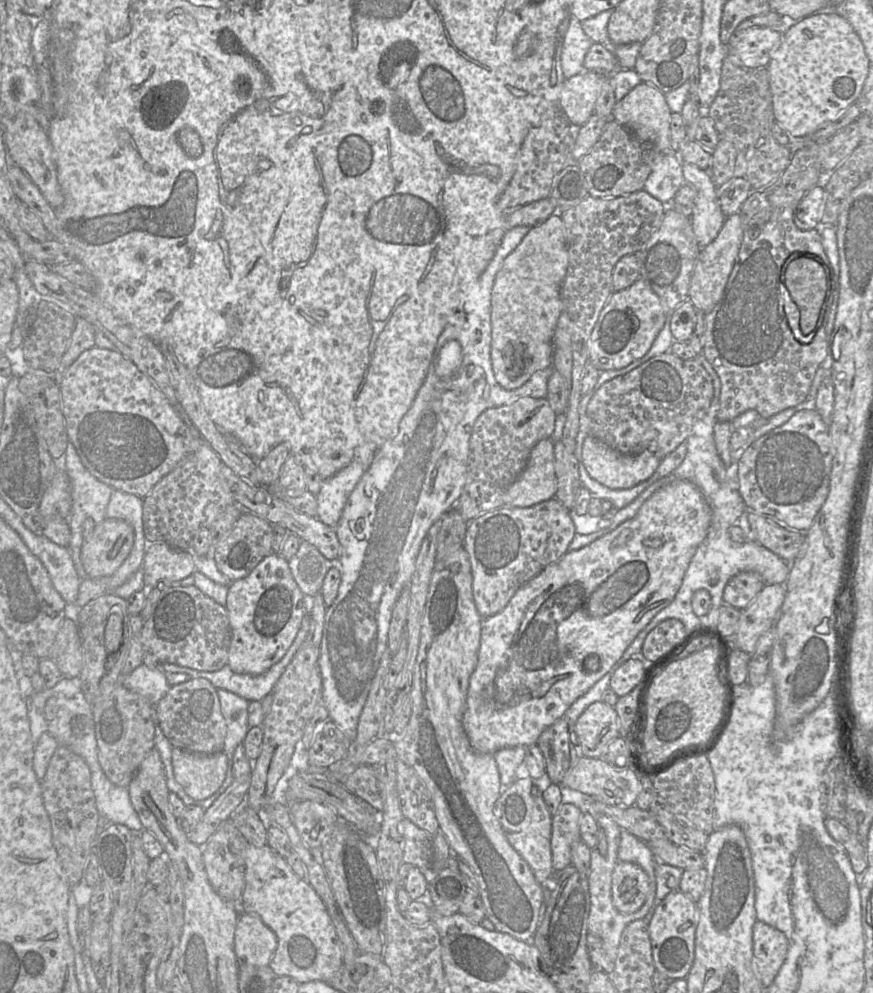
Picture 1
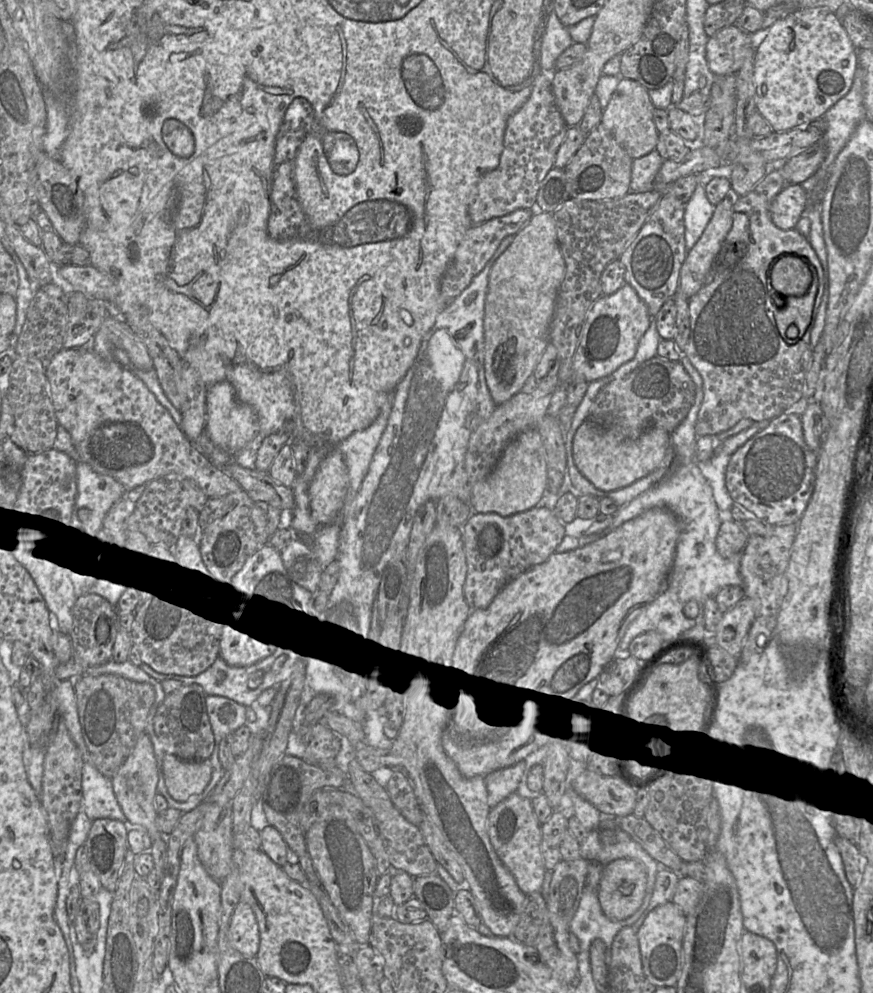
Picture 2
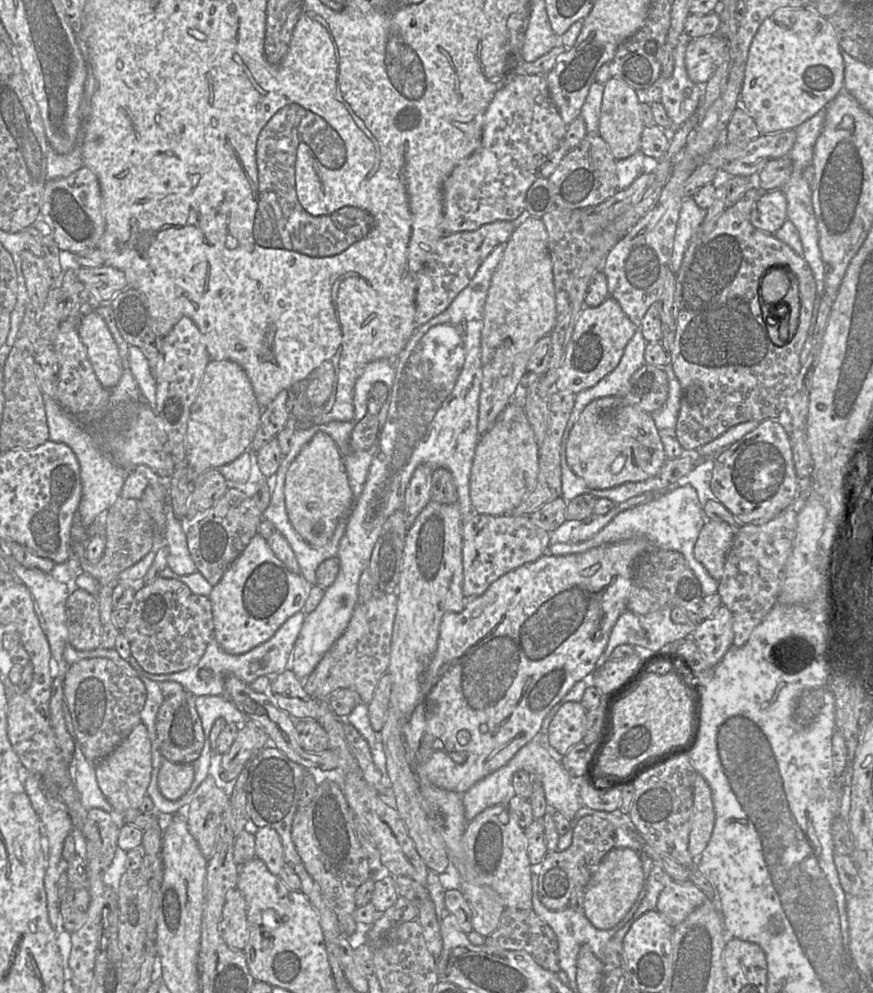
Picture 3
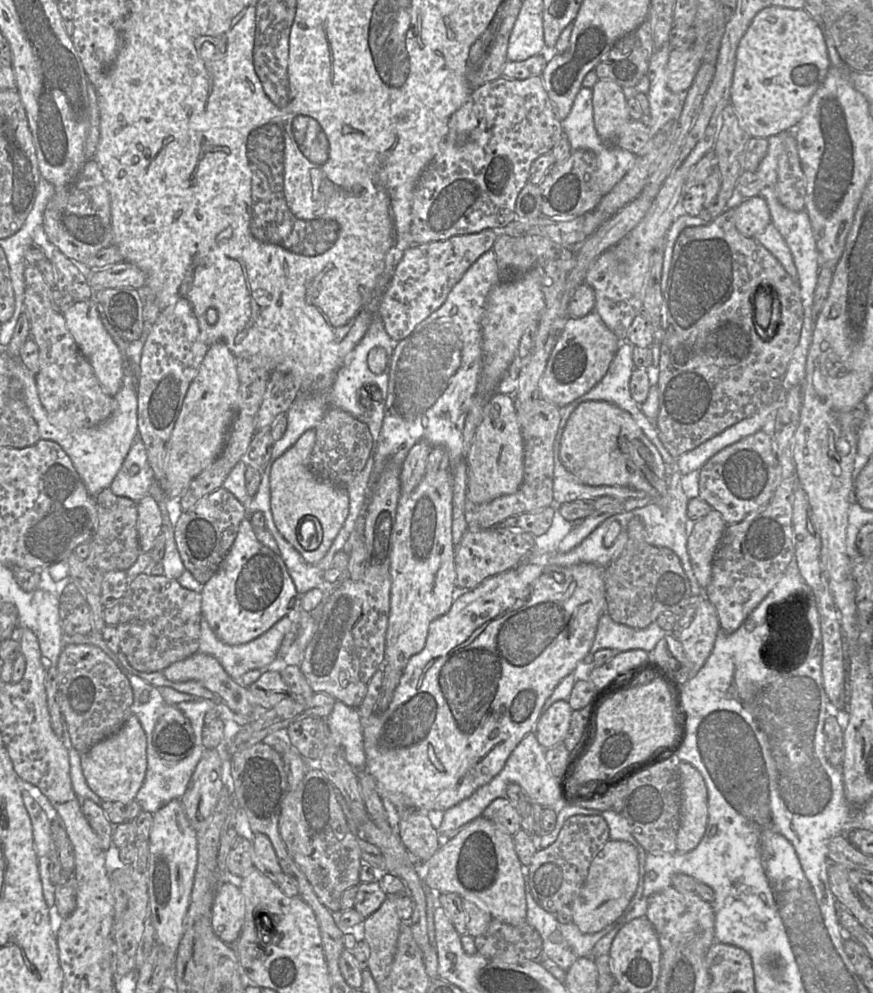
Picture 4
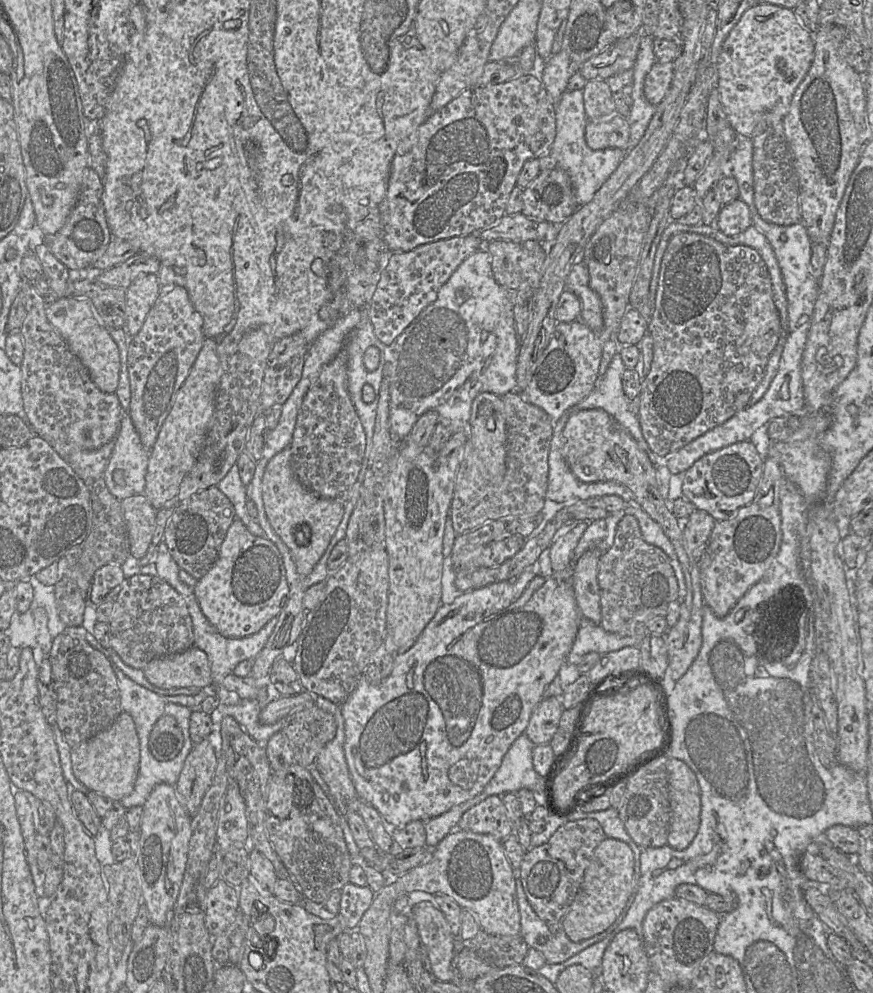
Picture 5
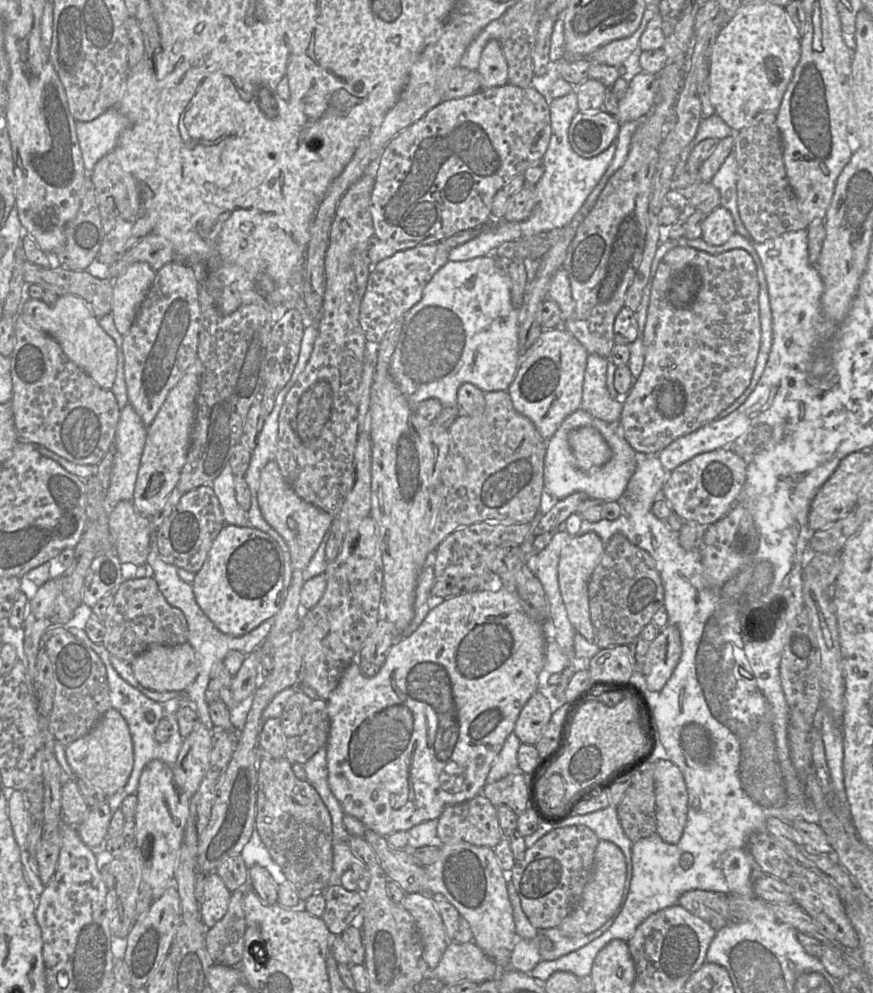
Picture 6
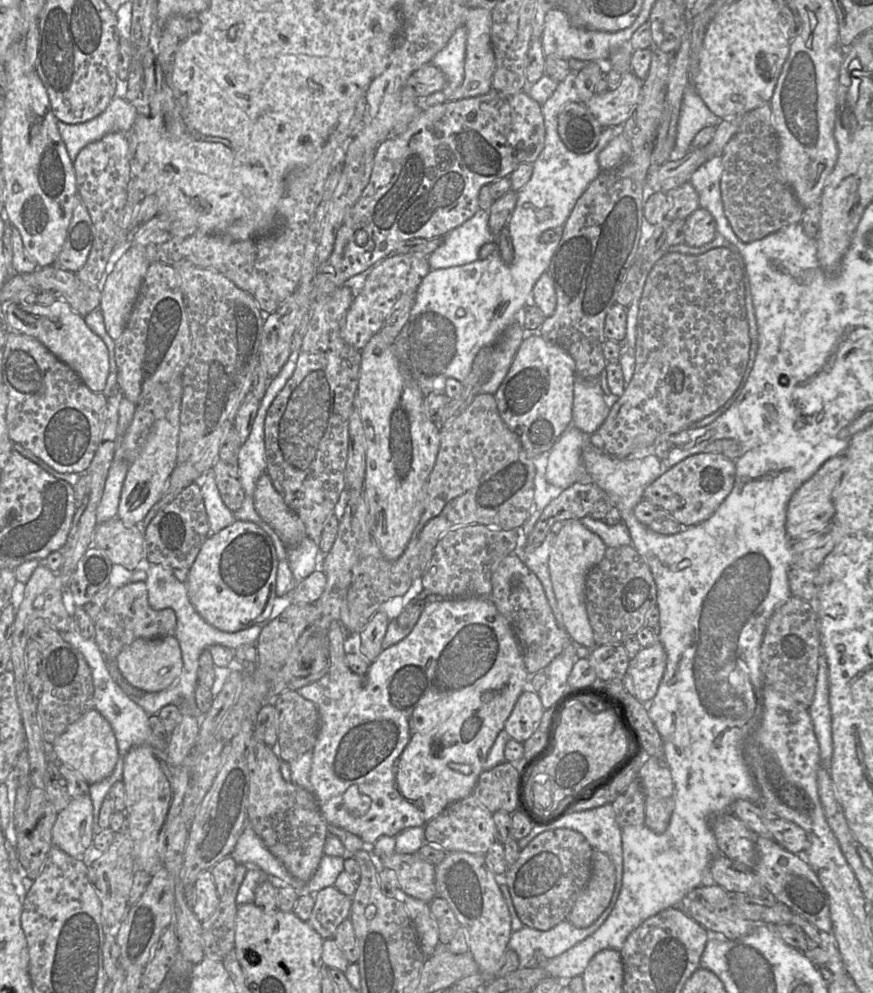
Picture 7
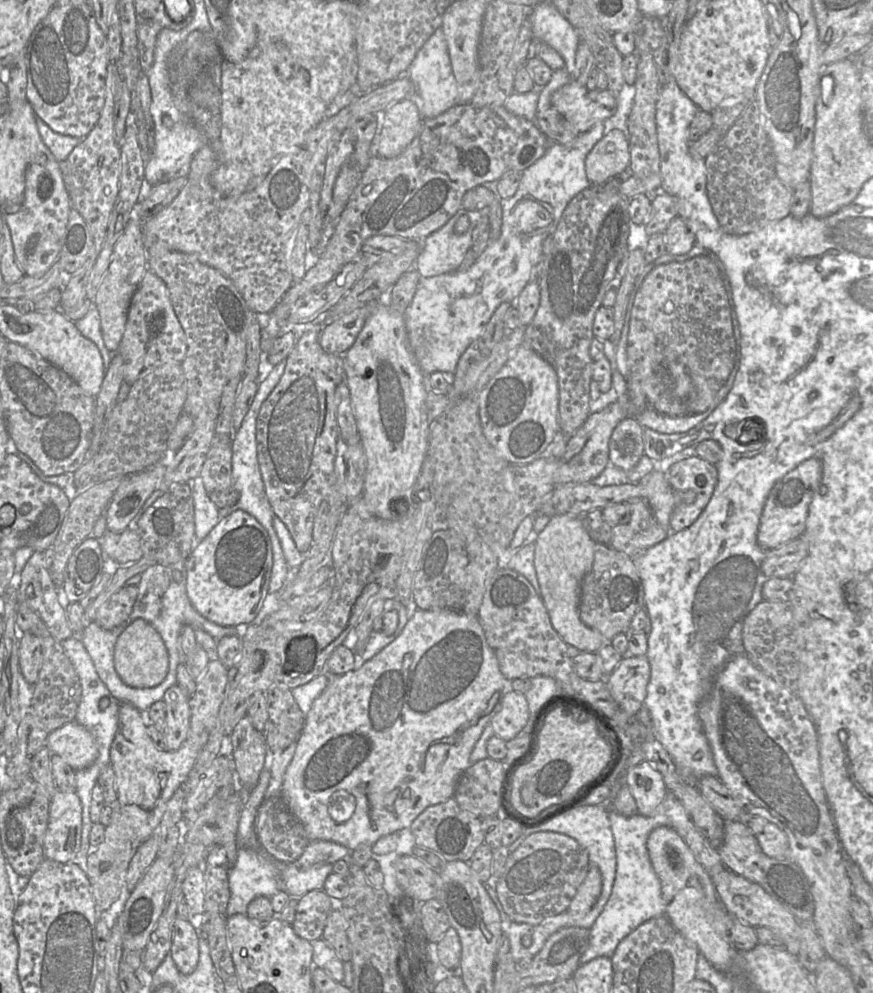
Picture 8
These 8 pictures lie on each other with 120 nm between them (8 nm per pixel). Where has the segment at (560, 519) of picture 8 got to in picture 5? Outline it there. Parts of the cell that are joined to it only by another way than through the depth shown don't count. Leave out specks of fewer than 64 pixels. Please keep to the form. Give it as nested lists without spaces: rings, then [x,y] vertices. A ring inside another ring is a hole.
[[[590,549],[572,567],[572,584],[581,617],[597,625],[601,622],[598,564],[602,554],[597,549]]]

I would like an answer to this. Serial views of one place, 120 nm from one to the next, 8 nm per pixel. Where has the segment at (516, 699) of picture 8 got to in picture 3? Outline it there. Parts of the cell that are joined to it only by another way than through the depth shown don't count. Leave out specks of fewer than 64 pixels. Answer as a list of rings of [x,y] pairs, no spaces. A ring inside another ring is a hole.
[[[566,702],[558,710],[548,728],[549,744],[563,756],[576,744],[581,743],[586,733],[587,710],[580,702]]]

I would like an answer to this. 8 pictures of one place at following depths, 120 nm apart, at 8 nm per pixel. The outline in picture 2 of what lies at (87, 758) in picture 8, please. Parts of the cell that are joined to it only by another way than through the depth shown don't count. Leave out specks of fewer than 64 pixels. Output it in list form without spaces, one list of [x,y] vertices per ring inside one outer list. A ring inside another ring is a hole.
[[[143,733],[130,755],[111,778],[111,782],[117,801],[126,816],[126,822],[132,825],[131,827],[144,828],[153,838],[166,837],[156,827],[158,812],[154,808],[153,801],[157,795],[158,780],[159,775],[153,745],[148,734]]]

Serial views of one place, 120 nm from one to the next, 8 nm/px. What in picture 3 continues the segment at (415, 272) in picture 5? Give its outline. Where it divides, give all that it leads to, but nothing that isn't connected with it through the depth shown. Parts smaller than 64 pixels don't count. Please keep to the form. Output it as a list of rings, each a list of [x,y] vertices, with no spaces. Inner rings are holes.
[[[497,220],[473,231],[444,234],[422,268],[415,274],[415,324],[420,327],[446,310],[455,297],[469,284],[479,266],[499,244],[506,243],[515,229],[512,221]]]

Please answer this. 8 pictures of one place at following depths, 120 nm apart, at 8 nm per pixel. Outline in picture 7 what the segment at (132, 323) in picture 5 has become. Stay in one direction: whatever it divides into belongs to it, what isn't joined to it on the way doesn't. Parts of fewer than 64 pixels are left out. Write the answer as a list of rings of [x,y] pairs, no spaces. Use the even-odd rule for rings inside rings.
[[[130,244],[114,263],[112,271],[100,285],[99,309],[103,314],[105,329],[114,341],[119,339],[125,330],[149,264],[142,250],[134,244]]]

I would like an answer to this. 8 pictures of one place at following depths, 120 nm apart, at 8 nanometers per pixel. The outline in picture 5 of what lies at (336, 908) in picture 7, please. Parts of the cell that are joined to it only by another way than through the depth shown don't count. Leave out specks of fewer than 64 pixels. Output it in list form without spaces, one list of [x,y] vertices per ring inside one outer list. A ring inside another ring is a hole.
[[[348,883],[340,890],[340,909],[336,916],[340,917],[344,930],[358,926],[362,916],[374,900],[375,892],[368,886],[357,886]]]

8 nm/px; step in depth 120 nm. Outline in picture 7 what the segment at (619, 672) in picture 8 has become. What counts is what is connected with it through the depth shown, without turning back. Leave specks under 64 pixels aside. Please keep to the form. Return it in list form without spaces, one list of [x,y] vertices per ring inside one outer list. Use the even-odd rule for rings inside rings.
[[[659,642],[641,648],[629,662],[627,674],[632,680],[633,696],[641,703],[652,700],[657,692],[667,663],[664,646]]]

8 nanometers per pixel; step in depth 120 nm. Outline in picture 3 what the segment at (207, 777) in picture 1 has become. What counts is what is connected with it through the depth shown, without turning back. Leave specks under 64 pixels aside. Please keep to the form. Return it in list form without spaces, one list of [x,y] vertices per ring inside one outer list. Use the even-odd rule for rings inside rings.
[[[163,758],[158,775],[159,790],[168,800],[177,800],[190,789],[194,776],[193,764],[177,764]]]

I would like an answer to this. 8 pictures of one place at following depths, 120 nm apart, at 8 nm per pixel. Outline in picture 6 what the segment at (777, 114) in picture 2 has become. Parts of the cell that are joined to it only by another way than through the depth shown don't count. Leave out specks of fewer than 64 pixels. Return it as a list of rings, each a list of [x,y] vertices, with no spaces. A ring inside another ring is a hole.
[[[763,1],[742,6],[722,27],[709,64],[709,98],[715,113],[735,132],[760,112],[777,112],[801,55],[801,35],[779,5]]]

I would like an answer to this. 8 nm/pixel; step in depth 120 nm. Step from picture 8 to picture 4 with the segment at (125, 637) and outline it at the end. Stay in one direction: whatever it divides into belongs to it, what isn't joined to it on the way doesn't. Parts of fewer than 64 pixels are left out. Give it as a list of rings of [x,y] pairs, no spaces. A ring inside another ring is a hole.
[[[196,652],[184,660],[171,664],[162,673],[172,682],[201,682],[239,715],[255,716],[267,710],[256,704],[248,688],[231,678],[219,661],[211,655]]]

